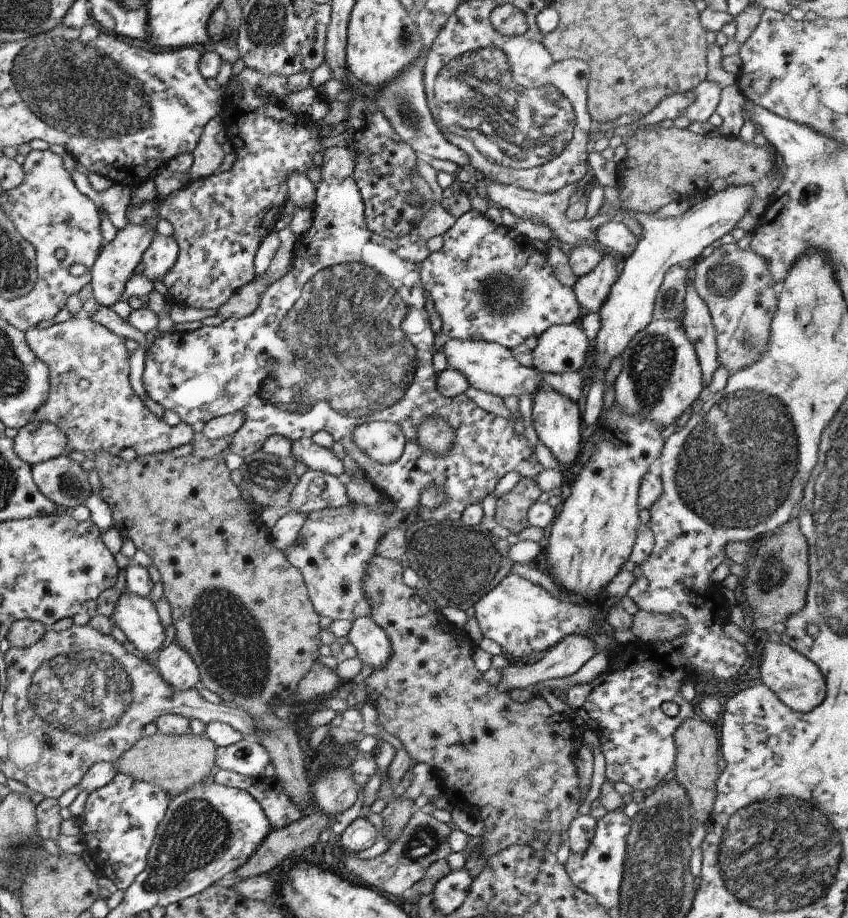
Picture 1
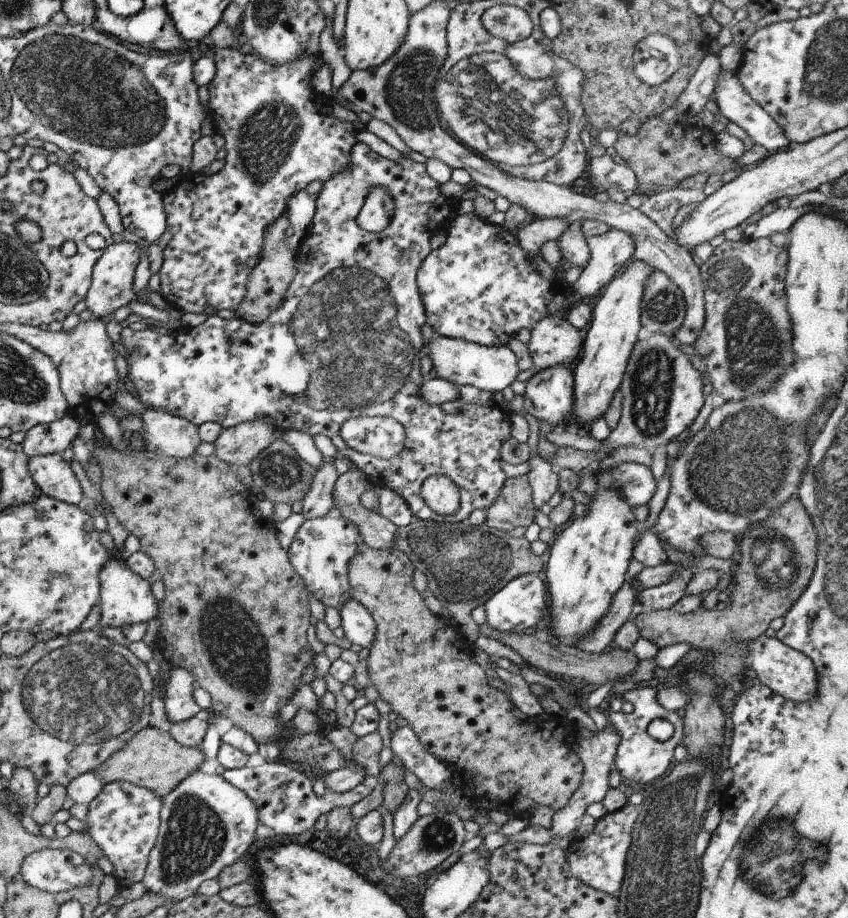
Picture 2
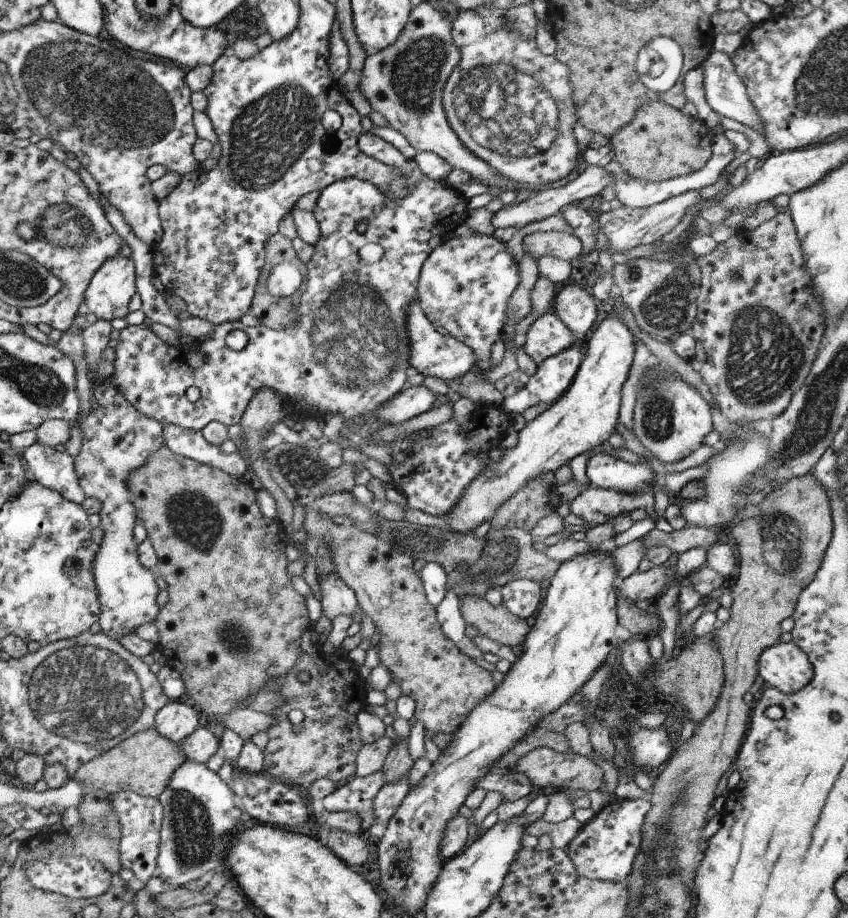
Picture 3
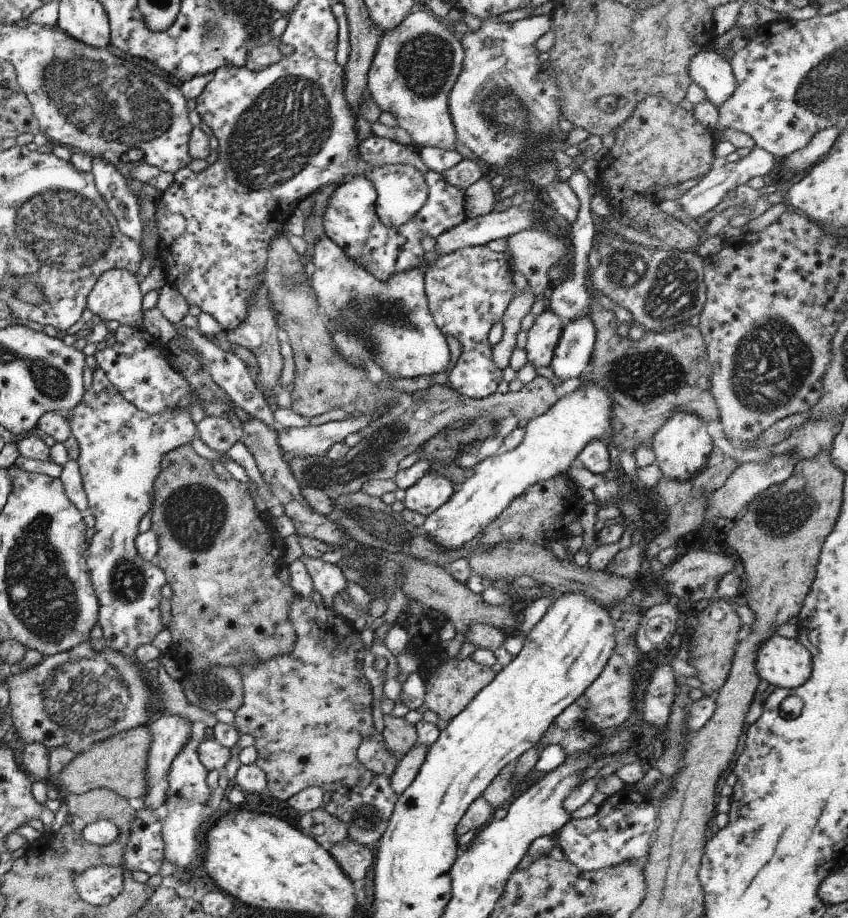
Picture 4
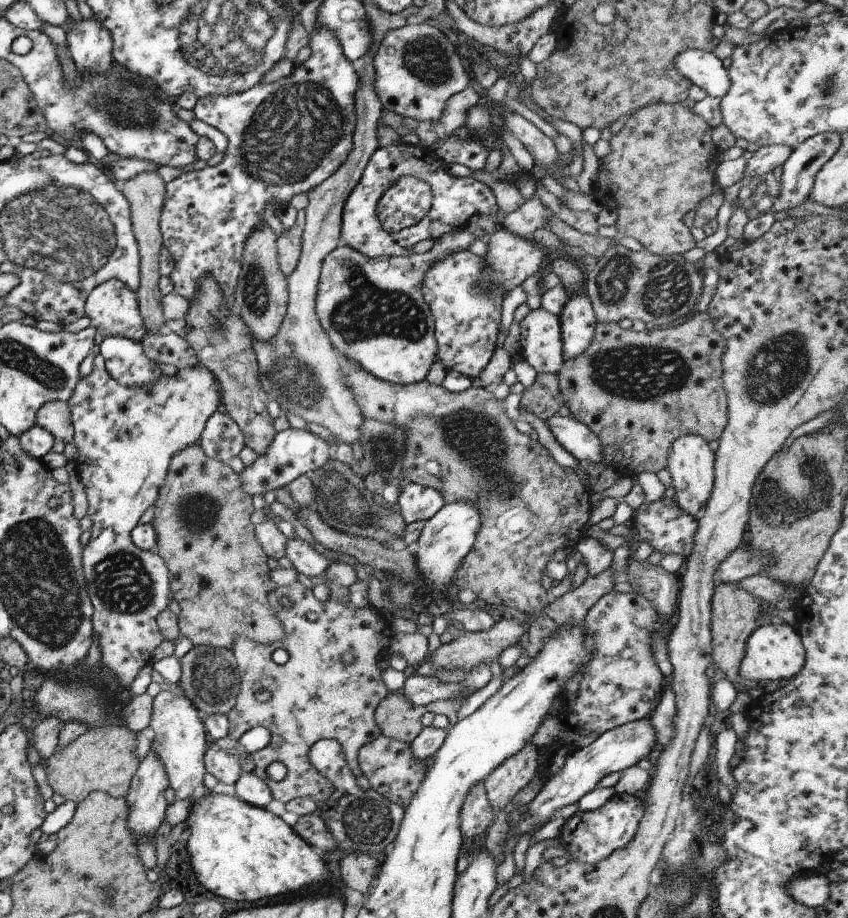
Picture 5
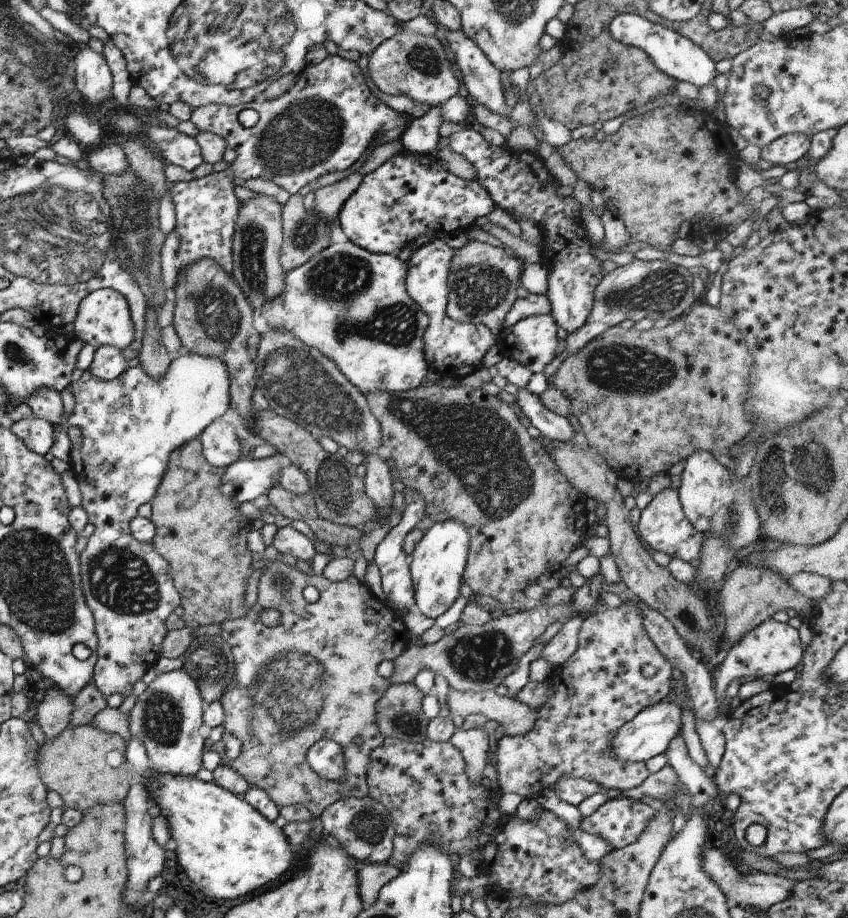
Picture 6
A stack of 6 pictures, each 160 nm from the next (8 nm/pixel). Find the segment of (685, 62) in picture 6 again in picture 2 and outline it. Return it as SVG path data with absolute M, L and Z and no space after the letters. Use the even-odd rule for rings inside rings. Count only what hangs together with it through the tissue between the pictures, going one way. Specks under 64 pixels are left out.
M725 72L718 78L715 84L715 89L713 90L713 102L718 107L719 112L729 121L737 124L745 134L753 141L754 144L759 144L763 146L765 150L771 154L779 150L785 150L792 145L785 134L781 126L765 113L748 95L745 90L739 84L735 72Z

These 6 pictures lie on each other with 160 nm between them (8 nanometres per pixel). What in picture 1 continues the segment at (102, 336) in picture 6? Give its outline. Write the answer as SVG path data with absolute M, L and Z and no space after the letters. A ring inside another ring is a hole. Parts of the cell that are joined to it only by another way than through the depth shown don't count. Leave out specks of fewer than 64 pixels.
M127 223L125 228L118 230L115 237L100 248L97 258L93 261L88 272L91 284L92 299L100 307L110 307L121 298L121 293L124 291L124 284L132 275L131 272L137 269L137 264L140 262L141 255L149 246L152 234L155 233L155 227L139 227Z

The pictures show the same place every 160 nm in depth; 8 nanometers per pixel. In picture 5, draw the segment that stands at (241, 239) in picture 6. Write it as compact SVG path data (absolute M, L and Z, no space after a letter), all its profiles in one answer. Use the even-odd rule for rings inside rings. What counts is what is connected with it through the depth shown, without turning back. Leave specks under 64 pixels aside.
M266 222L253 226L247 242L243 244L241 270L233 292L233 303L238 316L251 334L251 340L269 342L283 320L288 300L286 277L277 266L276 236Z

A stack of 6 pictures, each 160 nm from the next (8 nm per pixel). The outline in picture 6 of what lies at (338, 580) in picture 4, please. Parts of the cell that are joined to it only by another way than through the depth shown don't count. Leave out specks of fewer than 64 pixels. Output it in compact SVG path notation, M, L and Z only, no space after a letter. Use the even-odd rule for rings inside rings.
M296 524L278 528L273 536L272 546L280 554L289 554L293 558L309 561L315 554L313 542L308 533Z

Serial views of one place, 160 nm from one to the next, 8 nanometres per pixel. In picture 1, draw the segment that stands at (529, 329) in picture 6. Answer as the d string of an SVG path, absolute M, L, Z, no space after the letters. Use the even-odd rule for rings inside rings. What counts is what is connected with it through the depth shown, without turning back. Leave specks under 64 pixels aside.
M577 323L547 327L536 338L536 346L530 350L533 368L539 372L552 372L553 374L585 370L590 354L591 343Z

